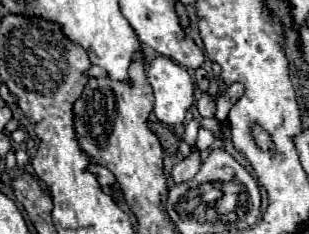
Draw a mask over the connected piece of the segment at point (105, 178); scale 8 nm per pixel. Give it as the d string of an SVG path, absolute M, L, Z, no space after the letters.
M92 164L88 170L96 174L96 178L98 178L98 182L100 182L102 186L112 186L112 184L116 182L114 174L112 174L112 172L110 172L106 166L100 166L100 164Z

